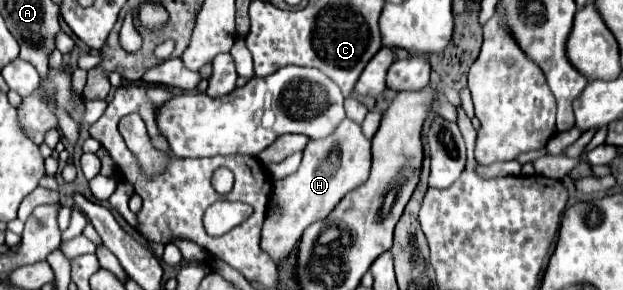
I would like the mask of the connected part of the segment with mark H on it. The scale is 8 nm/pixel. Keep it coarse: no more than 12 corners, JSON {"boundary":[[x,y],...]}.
{"boundary":[[344,119],[272,183],[260,247],[276,267],[368,179],[370,141]]}

